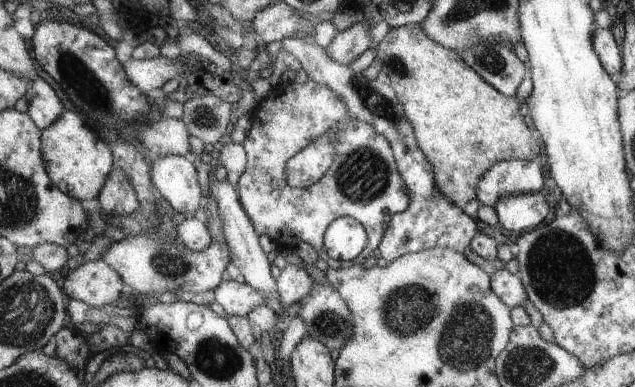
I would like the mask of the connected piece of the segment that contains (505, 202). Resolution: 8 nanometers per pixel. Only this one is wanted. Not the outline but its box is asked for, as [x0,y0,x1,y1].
[494,191,549,230]

